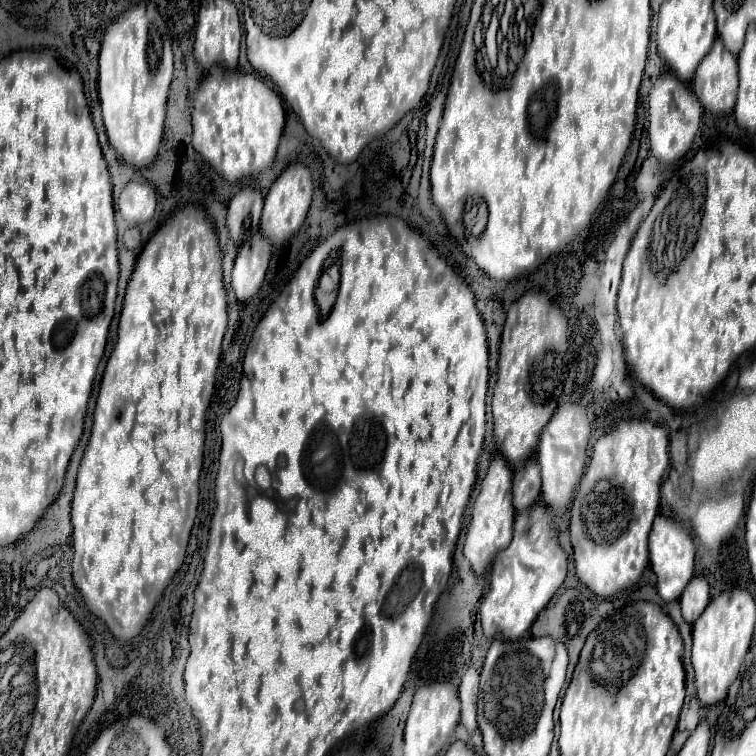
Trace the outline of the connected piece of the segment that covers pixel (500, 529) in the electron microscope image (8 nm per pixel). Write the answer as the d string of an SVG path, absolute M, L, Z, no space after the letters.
M497 455L493 457L487 475L481 483L481 493L477 495L473 509L471 509L471 525L469 525L469 533L465 539L465 557L471 563L473 571L483 573L489 569L489 563L493 561L493 555L497 555L497 551L505 549L509 545L511 529L513 529L513 517L515 517L515 509L511 503L511 477L513 471L509 469L507 461Z

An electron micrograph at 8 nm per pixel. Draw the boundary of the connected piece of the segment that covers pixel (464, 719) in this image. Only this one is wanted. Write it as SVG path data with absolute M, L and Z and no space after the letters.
M471 665L459 685L459 697L461 697L461 723L467 727L467 731L477 729L475 713L477 713L477 693L479 693L479 669Z

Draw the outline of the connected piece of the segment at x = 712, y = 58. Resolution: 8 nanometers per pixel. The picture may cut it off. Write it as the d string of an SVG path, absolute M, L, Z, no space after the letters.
M717 37L691 81L693 93L711 113L731 113L737 99L737 57Z

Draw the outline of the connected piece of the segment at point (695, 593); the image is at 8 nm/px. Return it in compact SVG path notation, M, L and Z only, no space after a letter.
M703 575L693 577L689 581L689 585L685 587L685 591L681 593L679 603L681 603L683 619L687 623L693 623L701 615L705 605L709 603L709 585L707 585L707 579Z

